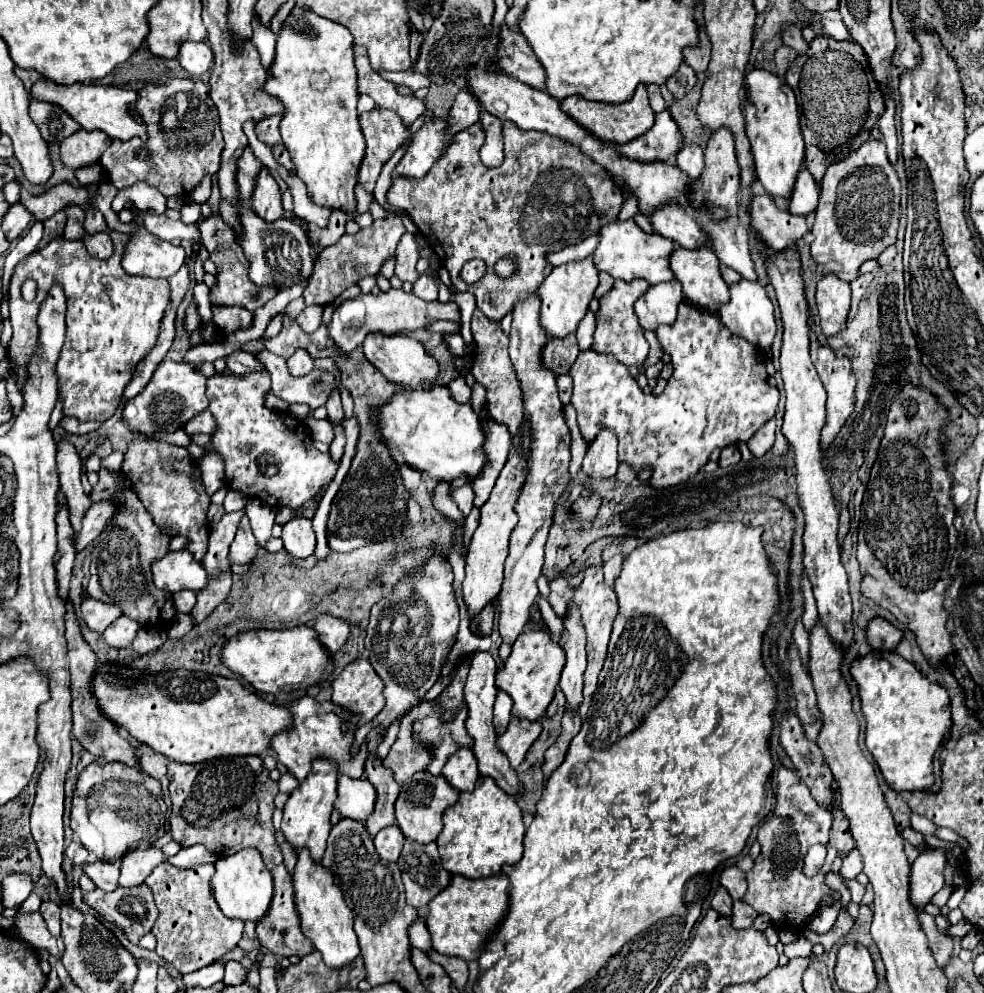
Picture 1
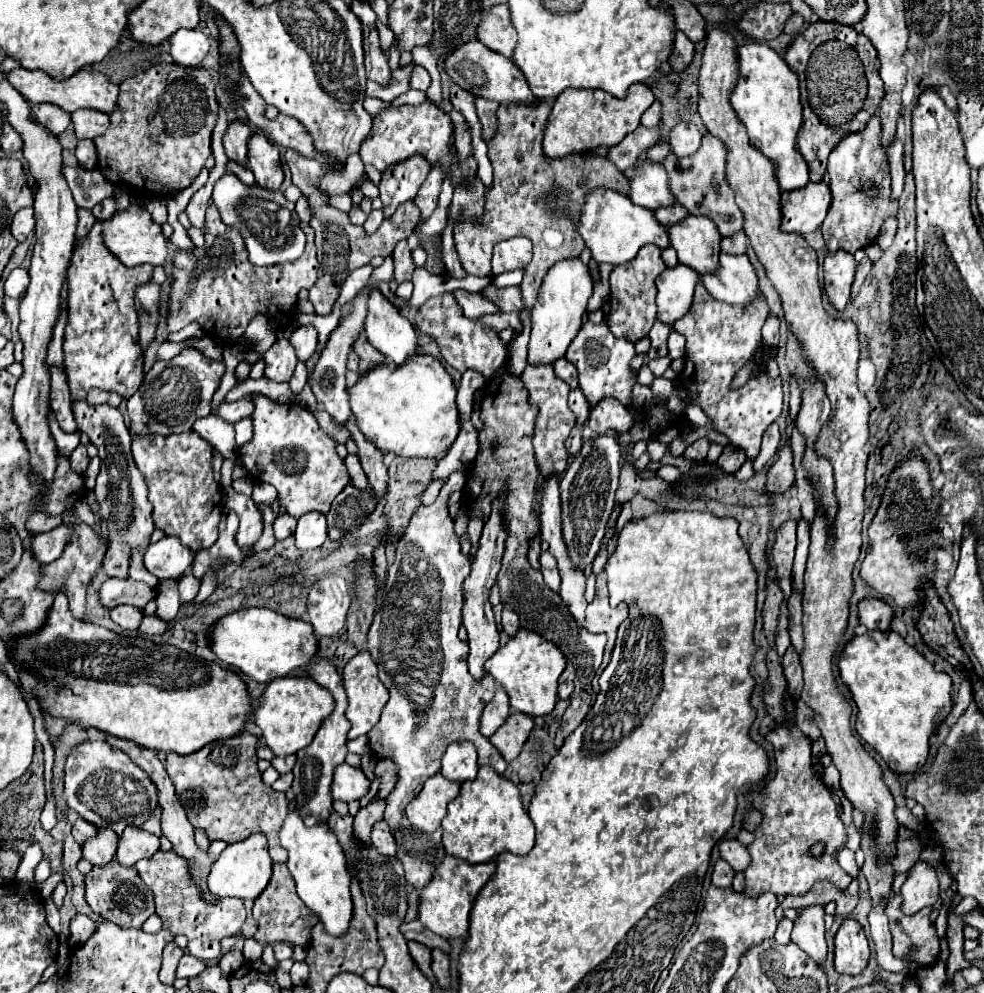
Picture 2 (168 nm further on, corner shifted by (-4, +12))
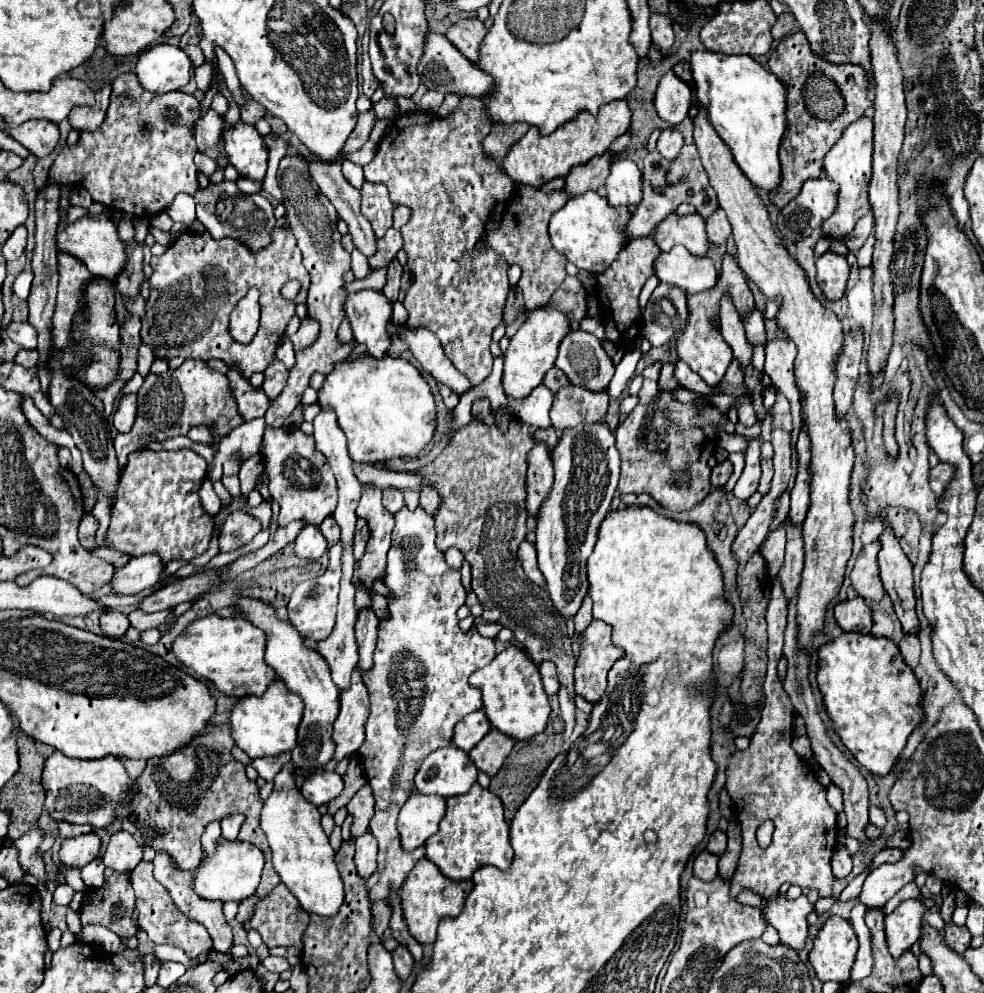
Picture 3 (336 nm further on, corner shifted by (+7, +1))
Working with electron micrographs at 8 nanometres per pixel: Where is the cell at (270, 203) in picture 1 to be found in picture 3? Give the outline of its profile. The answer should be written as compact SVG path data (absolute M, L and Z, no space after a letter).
M237 122L223 130L221 142L229 162L243 178L263 180L267 170L267 144L255 126Z

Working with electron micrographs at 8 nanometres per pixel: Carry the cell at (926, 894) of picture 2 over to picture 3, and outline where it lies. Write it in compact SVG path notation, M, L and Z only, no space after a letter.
M919 900L901 902L891 914L885 916L885 934L889 954L897 960L905 950L919 940L925 906Z

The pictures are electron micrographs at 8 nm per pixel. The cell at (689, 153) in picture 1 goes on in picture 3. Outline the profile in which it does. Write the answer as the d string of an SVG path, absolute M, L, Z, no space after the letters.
M667 128L667 130L663 130L661 136L659 136L659 140L657 140L657 150L659 150L661 156L667 158L667 160L677 158L681 146L683 146L683 136L681 136L681 132L679 132L677 128Z

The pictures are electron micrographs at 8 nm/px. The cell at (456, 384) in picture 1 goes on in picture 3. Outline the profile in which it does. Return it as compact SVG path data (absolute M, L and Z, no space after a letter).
M425 486L423 490L421 490L421 502L419 502L431 516L435 514L435 510L439 508L439 496L437 496L437 492L431 488L431 486Z

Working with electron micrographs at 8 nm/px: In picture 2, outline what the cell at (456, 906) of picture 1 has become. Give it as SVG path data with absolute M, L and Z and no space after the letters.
M446 855L442 865L436 867L432 881L420 891L420 921L426 929L434 931L444 939L466 939L468 937L468 923L470 911L482 887L492 879L496 871L496 863L482 863L470 865L468 861L460 861L452 855Z

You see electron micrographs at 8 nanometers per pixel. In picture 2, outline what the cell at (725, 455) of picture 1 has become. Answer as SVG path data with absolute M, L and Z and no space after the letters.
M724 445L724 451L722 451L722 455L718 457L718 465L726 471L726 473L734 473L734 471L738 471L740 467L742 467L742 463L746 461L746 455L744 455L744 451L740 451L740 447L734 447L734 445Z

